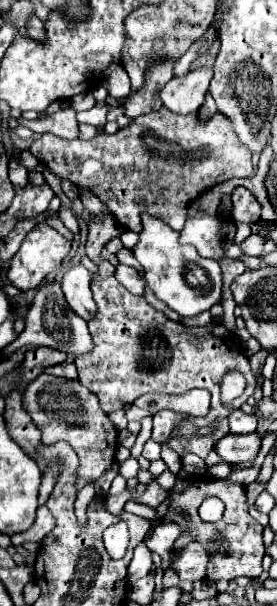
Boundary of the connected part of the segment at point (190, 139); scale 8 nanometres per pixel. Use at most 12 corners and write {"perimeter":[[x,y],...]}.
{"perimeter":[[166,108],[30,152],[120,226],[180,232],[188,204],[252,156],[228,118]]}

